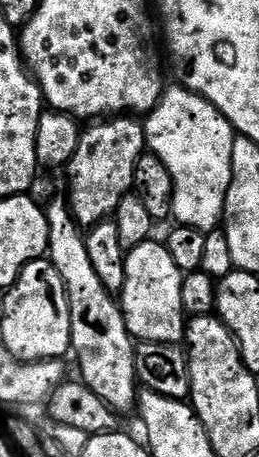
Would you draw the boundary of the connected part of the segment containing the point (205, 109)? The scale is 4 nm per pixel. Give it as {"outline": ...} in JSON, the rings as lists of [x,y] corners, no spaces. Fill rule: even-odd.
{"outline":[[[167,86],[163,90],[160,102],[155,105],[153,111],[145,116],[146,146],[149,154],[160,157],[160,161],[164,161],[164,169],[168,169],[172,179],[174,186],[173,218],[181,226],[209,233],[215,230],[224,219],[228,185],[232,181],[232,145],[236,132],[233,125],[218,112],[216,105],[192,93],[187,87],[173,86]]]}

